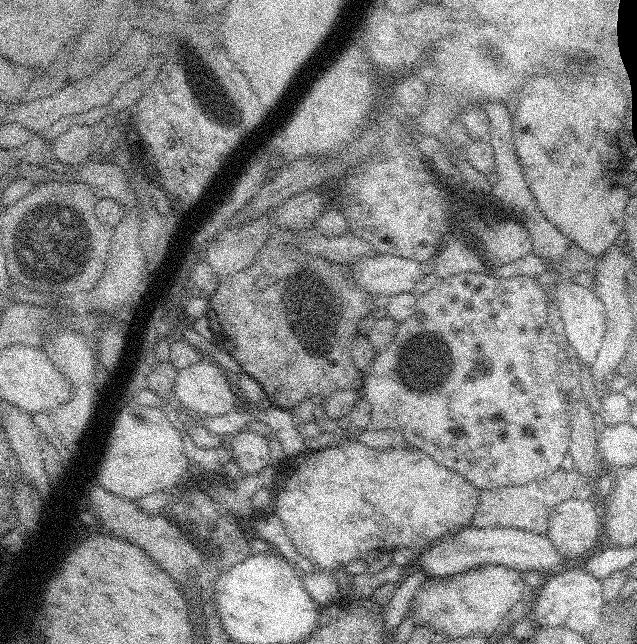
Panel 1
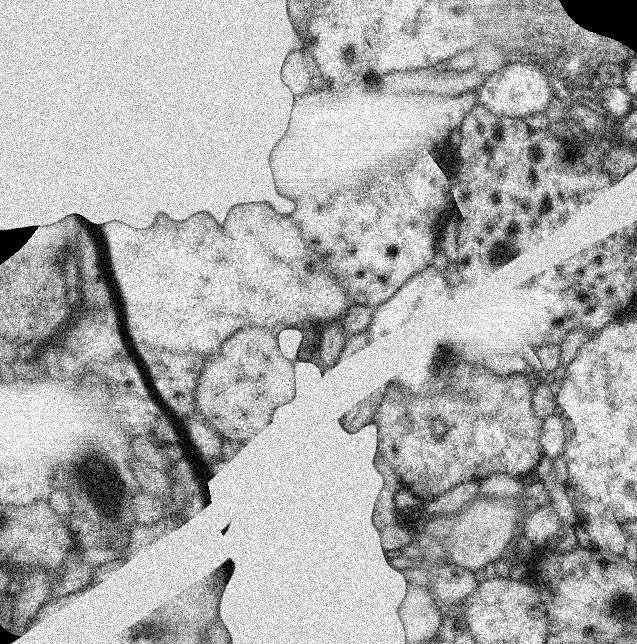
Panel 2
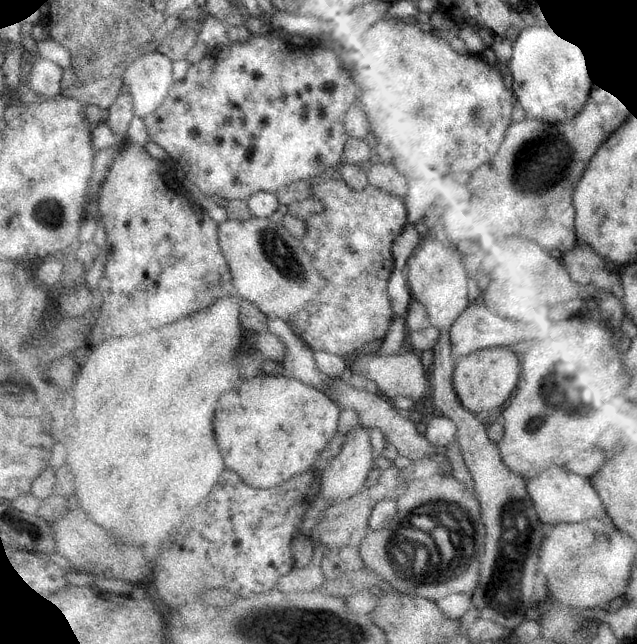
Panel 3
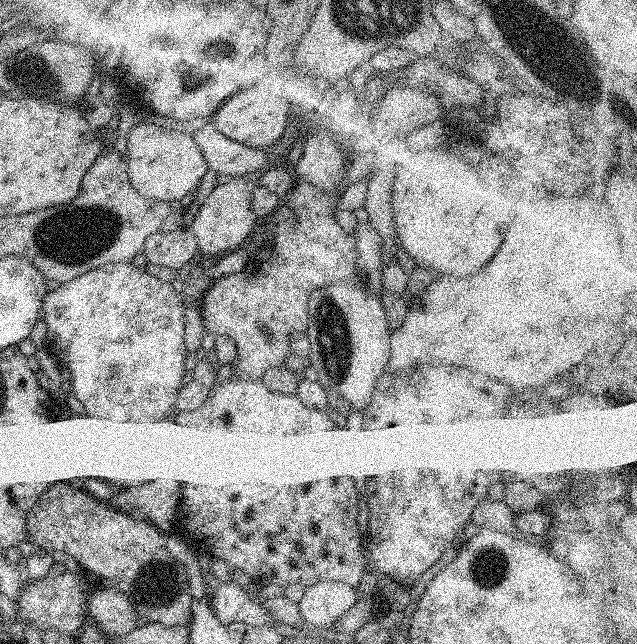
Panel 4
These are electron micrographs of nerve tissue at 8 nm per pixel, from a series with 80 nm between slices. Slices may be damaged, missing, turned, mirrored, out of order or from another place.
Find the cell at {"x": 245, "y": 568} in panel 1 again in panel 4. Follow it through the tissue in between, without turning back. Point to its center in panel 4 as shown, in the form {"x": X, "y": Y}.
{"x": 3, "y": 305}

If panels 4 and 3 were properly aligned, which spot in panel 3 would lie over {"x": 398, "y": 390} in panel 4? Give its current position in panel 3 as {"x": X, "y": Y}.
{"x": 206, "y": 267}

